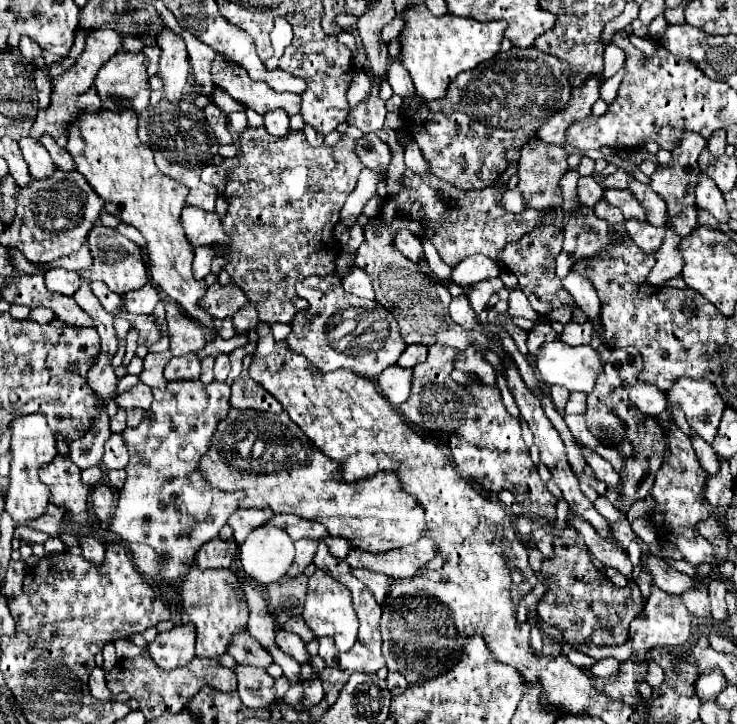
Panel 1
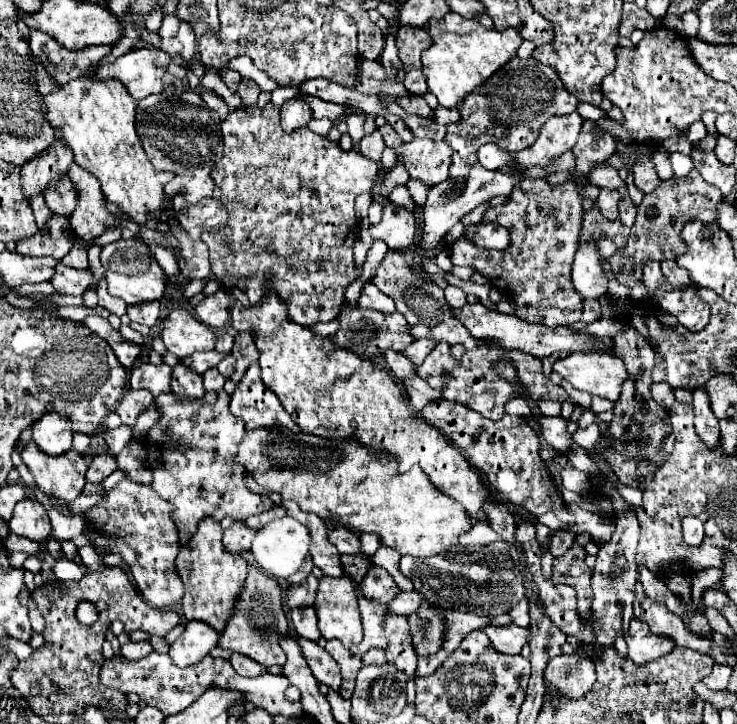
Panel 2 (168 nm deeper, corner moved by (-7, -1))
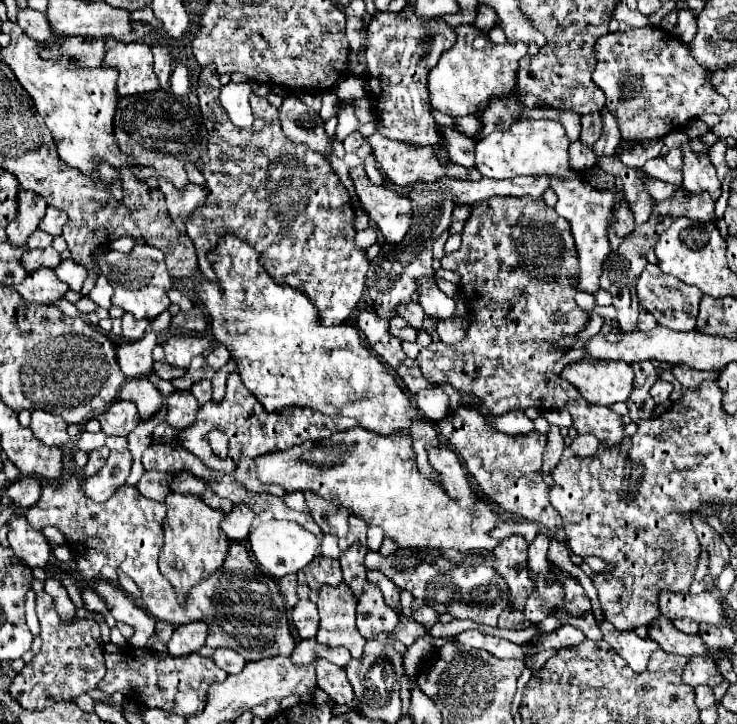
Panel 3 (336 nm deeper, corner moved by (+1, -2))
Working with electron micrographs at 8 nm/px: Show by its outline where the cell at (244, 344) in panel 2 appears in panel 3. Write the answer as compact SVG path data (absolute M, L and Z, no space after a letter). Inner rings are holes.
M230 361L226 367L222 367L220 371L216 371L216 373L212 375L212 401L214 401L214 403L222 401L222 397L224 397L224 387L226 387L226 377L228 377L228 373L234 371L234 369L236 369L236 363Z

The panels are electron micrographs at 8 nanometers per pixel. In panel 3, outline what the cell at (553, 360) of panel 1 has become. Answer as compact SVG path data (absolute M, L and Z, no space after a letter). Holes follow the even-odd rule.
M580 359L562 369L562 377L570 381L584 399L594 405L610 407L618 401L626 401L634 389L634 371L628 363L598 363Z

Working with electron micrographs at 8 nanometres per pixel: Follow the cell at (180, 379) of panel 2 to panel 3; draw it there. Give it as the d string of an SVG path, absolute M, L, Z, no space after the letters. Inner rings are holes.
M188 391L188 393L174 393L168 397L168 425L172 425L174 429L182 431L186 427L190 427L196 419L200 405L196 401L196 397Z

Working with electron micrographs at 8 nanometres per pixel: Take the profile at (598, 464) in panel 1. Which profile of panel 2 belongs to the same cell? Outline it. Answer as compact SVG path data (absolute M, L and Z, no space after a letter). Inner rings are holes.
M548 416L546 420L538 420L542 434L546 438L546 442L556 450L566 454L570 450L570 446L574 444L572 434L568 432L568 420L562 416Z

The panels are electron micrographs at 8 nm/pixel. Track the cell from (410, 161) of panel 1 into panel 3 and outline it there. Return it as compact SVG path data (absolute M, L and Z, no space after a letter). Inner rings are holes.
M374 133L370 137L370 145L372 145L376 161L380 163L380 171L384 173L384 177L388 181L392 181L394 185L400 185L400 187L406 187L414 181L436 181L440 177L458 177L458 179L466 179L466 181L482 179L482 175L478 175L476 169L464 169L464 167L454 165L454 163L440 165L432 147L412 147L410 143L400 143L400 141L386 139L380 133Z

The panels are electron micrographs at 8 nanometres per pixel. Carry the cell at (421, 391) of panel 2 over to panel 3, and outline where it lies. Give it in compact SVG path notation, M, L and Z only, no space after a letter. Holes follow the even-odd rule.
M442 389L420 391L416 399L418 409L430 419L442 419L448 413L448 395Z

